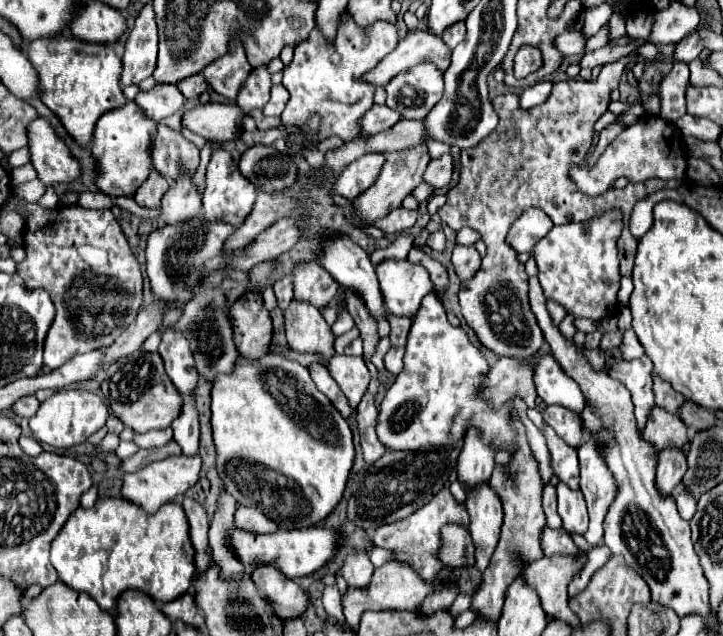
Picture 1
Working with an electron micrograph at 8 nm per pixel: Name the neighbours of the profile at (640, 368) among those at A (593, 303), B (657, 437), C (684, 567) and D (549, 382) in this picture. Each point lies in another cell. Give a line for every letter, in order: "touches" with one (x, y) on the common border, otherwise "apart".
A: apart
B: touches (646, 419)
C: touches (630, 399)
D: apart

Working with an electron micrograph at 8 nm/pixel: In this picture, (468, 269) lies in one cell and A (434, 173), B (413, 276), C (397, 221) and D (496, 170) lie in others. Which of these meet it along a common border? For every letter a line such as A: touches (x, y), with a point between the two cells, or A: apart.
A: apart
B: apart
C: apart
D: touches (475, 272)

